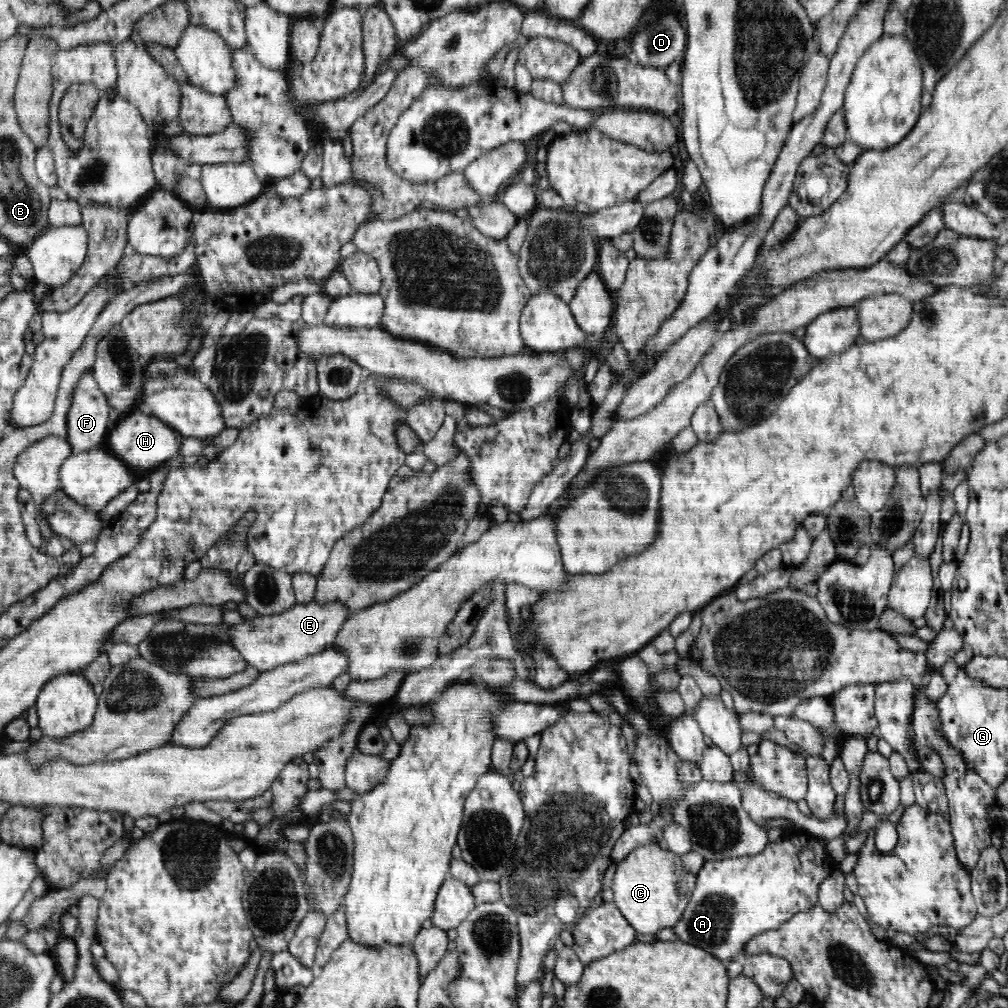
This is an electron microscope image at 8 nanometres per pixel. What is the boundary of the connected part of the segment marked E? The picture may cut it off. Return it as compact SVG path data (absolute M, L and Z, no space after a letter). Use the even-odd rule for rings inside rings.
M298 602L286 612L260 615L260 618L246 620L244 624L234 626L234 632L228 628L226 641L241 653L246 665L262 673L328 650L337 636L337 630L351 614L353 613L345 610L345 606L341 606L339 602L334 604L309 602L306 605Z

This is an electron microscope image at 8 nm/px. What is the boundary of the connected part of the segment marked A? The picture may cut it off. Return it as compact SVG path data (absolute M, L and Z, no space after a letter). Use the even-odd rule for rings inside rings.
M798 828L779 841L769 842L758 854L705 861L695 876L693 895L674 928L676 936L686 944L710 952L726 965L731 960L742 962L748 956L748 942L752 938L766 930L780 929L794 914L817 904L819 886L833 873L835 865L816 838L816 835Z

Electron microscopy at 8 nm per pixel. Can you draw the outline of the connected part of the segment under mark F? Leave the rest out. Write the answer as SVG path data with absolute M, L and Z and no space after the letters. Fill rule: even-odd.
M92 370L86 371L73 386L69 410L65 416L66 440L71 445L73 453L106 448L106 436L110 430L107 427L110 408L107 396L100 390L99 384L95 381L94 372Z

